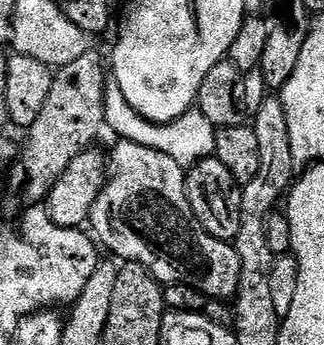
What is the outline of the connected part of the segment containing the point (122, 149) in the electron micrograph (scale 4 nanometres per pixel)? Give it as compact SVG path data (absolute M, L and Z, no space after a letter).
M118 140L116 144L113 154L110 152L107 157L111 176L93 208L91 226L93 225L92 232L96 240L104 248L106 245L114 253L110 253L114 258L147 267L147 271L152 273L162 286L190 285L209 299L236 298L241 279L237 246L215 239L215 235L201 228L199 219L195 219L195 211L191 211L185 186L186 170L183 166L175 163L175 159L163 155L163 151L155 151L139 143Z

